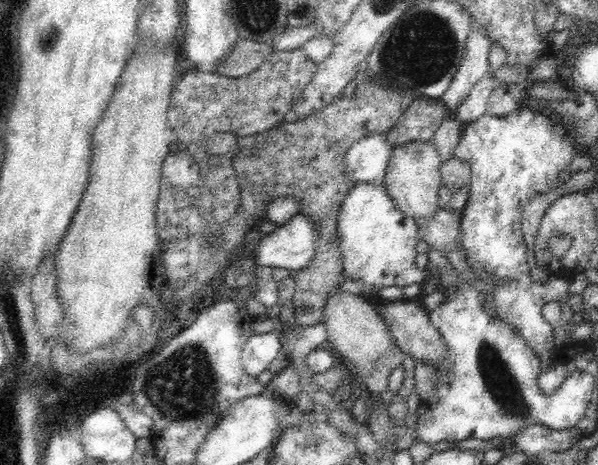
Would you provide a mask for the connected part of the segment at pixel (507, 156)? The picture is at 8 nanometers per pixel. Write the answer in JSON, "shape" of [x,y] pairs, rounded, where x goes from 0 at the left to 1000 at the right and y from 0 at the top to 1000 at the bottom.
{"shape":[[[876,224],[870,234],[851,247],[831,252],[811,241],[798,260],[779,267],[771,299],[766,303],[759,335],[784,351],[788,361],[788,389],[784,398],[784,428],[773,449],[768,475],[768,514],[788,574],[806,578],[811,596],[824,613],[824,641],[828,677],[851,695],[866,718],[881,735],[898,766],[915,763],[918,753],[930,755],[925,742],[926,718],[921,697],[908,684],[908,660],[921,647],[936,647],[948,632],[948,604],[938,598],[920,598],[915,606],[898,606],[886,594],[881,572],[881,533],[871,503],[871,458],[875,443],[895,419],[911,417],[933,402],[935,372],[948,366],[958,335],[967,320],[955,297],[941,295],[926,284],[915,241]]]}

